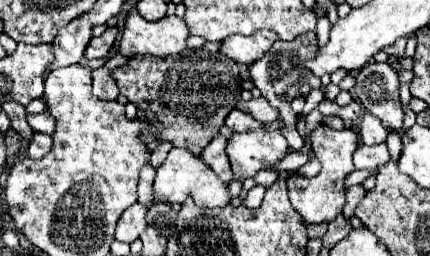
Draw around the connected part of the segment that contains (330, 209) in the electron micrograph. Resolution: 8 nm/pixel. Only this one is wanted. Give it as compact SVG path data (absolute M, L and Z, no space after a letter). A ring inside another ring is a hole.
M318 125L310 133L310 141L314 147L314 155L322 163L322 171L320 171L320 175L312 177L312 179L288 177L288 195L290 195L292 207L302 215L302 219L306 223L320 225L324 221L328 221L328 223L334 221L342 213L342 207L346 205L344 179L350 171L354 171L352 155L358 147L358 135L352 129L340 129L338 131L338 129L332 129L328 125Z

